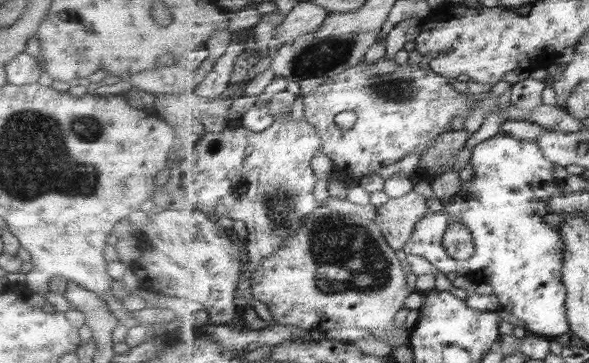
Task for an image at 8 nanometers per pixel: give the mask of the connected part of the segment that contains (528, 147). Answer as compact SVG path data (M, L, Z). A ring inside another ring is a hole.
M505 132L473 147L470 164L472 179L461 182L458 193L447 202L441 202L443 207L439 213L429 213L417 223L415 232L403 248L404 252L423 256L445 275L449 272L455 272L457 276L473 275L479 282L490 284L500 300L501 309L509 310L522 320L524 327L533 335L552 339L569 333L568 292L563 280L565 243L559 228L543 220L543 216L550 213L548 202L560 192L555 182L556 164L544 155L539 143ZM453 219L464 222L474 236L476 254L469 260L455 260L445 248L444 234Z

